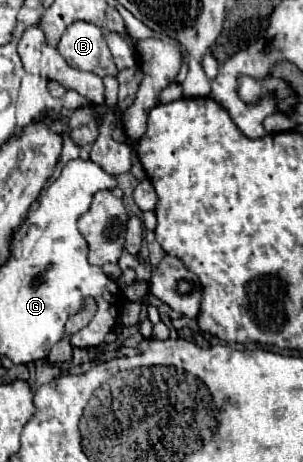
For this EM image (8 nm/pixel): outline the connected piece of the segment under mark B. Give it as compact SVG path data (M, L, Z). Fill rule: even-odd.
M70 23L58 43L58 51L74 69L90 71L100 77L118 73L102 29L92 23Z

